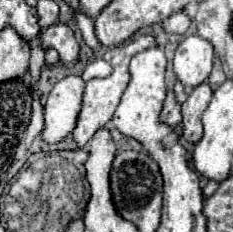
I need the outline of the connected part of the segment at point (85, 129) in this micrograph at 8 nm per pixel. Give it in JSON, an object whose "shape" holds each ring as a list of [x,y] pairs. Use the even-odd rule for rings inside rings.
{"shape":[[[144,34],[140,38],[134,38],[134,40],[124,42],[124,46],[114,46],[114,48],[106,50],[106,60],[112,64],[114,70],[112,70],[112,74],[108,78],[92,78],[92,80],[86,82],[86,90],[84,90],[84,98],[82,98],[82,110],[78,114],[78,122],[76,122],[76,128],[72,132],[74,142],[76,142],[78,148],[86,146],[86,142],[92,138],[92,134],[98,128],[106,126],[110,122],[110,118],[114,116],[114,110],[116,110],[116,106],[120,102],[120,96],[122,96],[122,92],[124,92],[124,88],[128,86],[128,80],[130,80],[128,62],[130,62],[132,54],[138,54],[138,52],[142,52],[146,48],[152,48],[152,46],[156,46],[154,36]]]}

